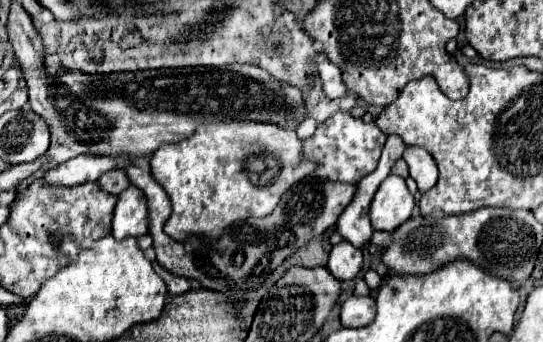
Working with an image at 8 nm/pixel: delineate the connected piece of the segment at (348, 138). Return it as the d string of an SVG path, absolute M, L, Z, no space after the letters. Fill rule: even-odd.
M338 111L328 117L326 123L320 123L312 137L302 141L302 155L304 159L316 163L316 171L312 175L318 179L358 183L362 177L370 175L376 169L384 143L386 135L374 123L364 123L350 113Z

